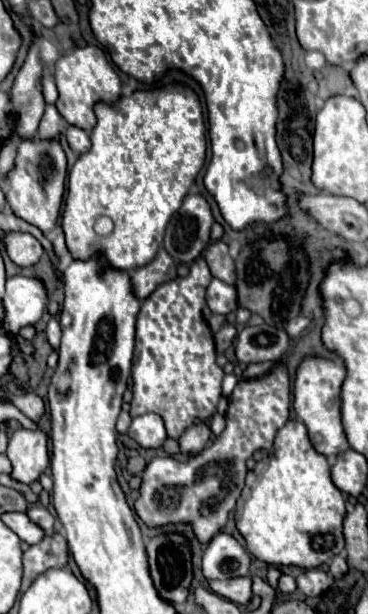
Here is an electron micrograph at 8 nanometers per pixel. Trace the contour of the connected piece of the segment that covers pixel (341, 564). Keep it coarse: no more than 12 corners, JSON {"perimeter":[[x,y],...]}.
{"perimeter":[[335,555],[329,565],[329,575],[341,579],[347,573],[347,561]]}

